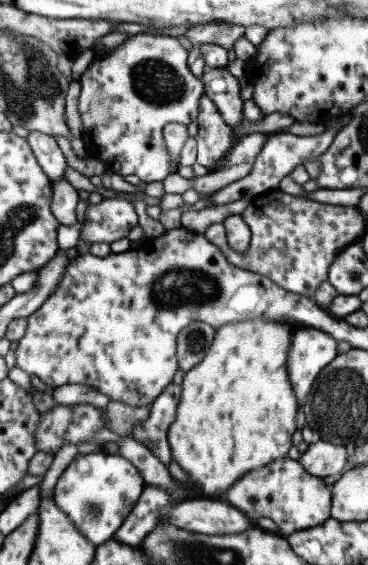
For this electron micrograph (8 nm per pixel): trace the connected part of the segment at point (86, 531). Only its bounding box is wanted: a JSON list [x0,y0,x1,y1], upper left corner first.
[52,453,145,547]

